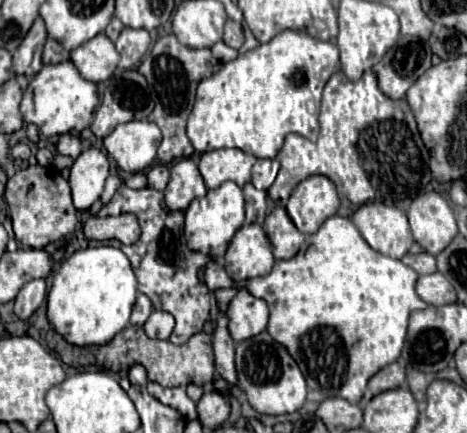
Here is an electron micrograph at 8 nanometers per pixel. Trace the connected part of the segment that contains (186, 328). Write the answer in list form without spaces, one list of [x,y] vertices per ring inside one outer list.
[[[124,182],[118,186],[114,192],[112,200],[102,206],[98,216],[118,216],[118,214],[134,214],[140,222],[140,240],[136,244],[124,246],[118,240],[112,244],[120,248],[128,260],[132,262],[136,280],[138,280],[138,290],[146,294],[156,310],[170,312],[176,320],[174,332],[170,336],[170,342],[180,346],[188,342],[190,336],[202,330],[204,322],[208,320],[210,314],[210,296],[208,288],[202,278],[202,270],[208,264],[208,256],[194,252],[186,246],[184,240],[184,212],[172,212],[166,210],[164,204],[164,194],[154,190],[154,188],[144,188],[144,190],[132,190]]]

